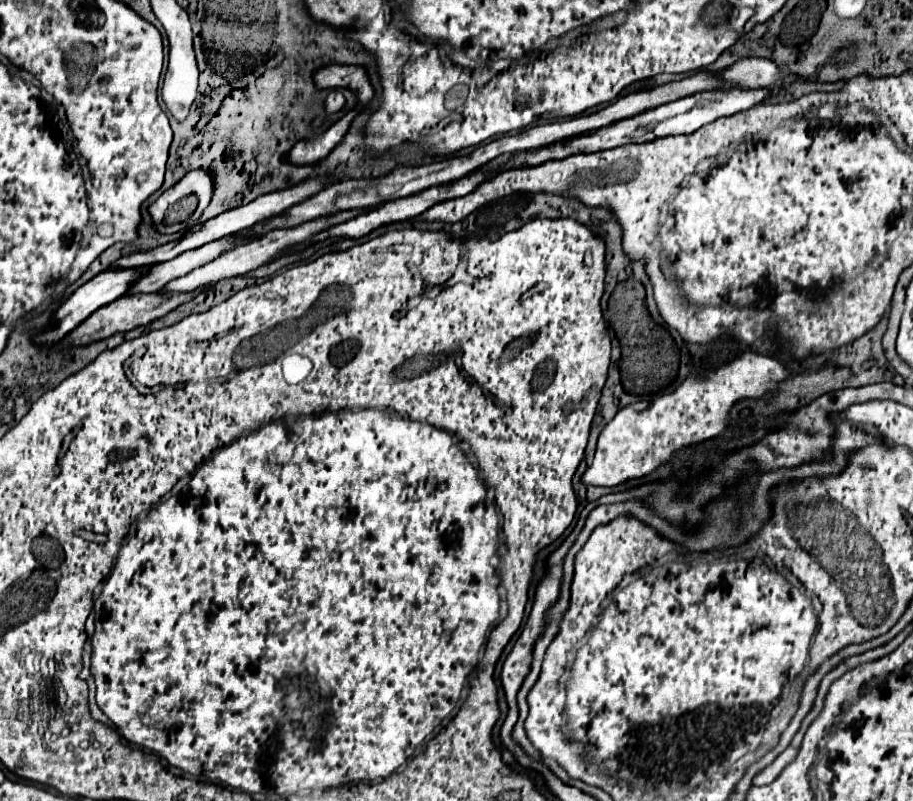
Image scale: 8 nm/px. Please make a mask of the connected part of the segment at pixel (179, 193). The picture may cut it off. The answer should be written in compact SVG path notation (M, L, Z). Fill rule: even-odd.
M191 171L191 173L187 173L177 185L173 185L171 189L167 189L155 203L151 203L147 207L147 211L149 211L151 219L153 219L153 229L155 231L159 229L159 233L177 233L177 231L181 231L183 227L187 227L189 223L193 223L201 215L201 211L211 201L211 195L213 195L213 179L211 179L211 175L207 171ZM187 195L195 195L197 197L197 209L195 209L195 213L187 221L183 221L183 223L165 225L163 223L165 211L175 201L179 201L179 199L183 199Z

